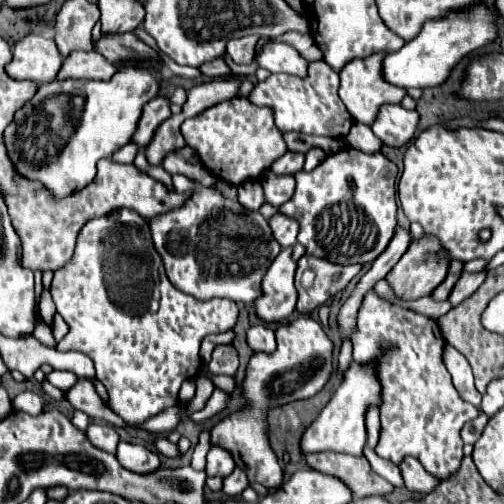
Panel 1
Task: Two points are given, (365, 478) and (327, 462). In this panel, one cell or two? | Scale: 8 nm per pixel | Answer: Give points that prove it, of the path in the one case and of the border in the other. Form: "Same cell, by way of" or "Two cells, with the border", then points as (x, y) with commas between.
Same cell, by way of (345, 474)

